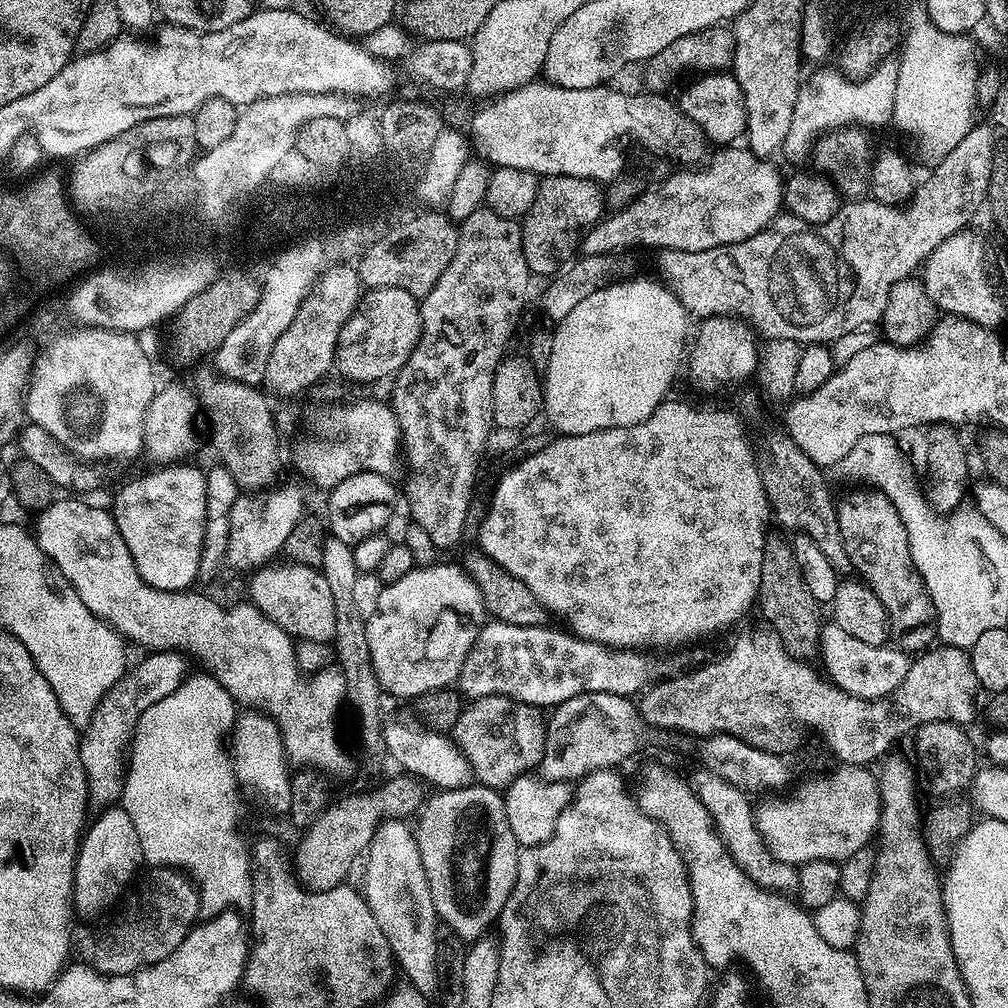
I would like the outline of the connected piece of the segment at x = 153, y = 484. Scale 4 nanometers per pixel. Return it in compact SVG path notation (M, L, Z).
M176 462L171 466L160 466L155 469L149 476L140 476L137 480L132 480L129 484L124 484L120 488L120 493L116 496L116 508L114 507L114 517L118 530L122 534L122 542L126 542L126 550L130 554L130 558L134 558L134 566L138 570L138 574L150 586L154 586L158 590L166 590L167 592L183 592L191 589L192 584L197 582L199 577L199 559L202 558L203 548L203 532L206 530L206 476L203 471L191 468L188 462Z

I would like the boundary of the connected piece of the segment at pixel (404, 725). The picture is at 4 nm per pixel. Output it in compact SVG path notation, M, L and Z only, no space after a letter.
M389 719L383 727L387 755L392 755L404 767L401 769L407 775L424 782L429 780L430 783L437 784L435 787L440 790L462 788L469 783L468 763L451 735L438 732L423 722L411 724L408 720Z

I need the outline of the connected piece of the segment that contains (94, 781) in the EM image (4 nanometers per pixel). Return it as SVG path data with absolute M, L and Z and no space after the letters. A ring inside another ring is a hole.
M152 652L145 656L148 657L141 664L132 664L124 676L105 693L101 701L98 702L89 724L82 729L80 757L85 778L88 780L88 799L93 805L108 806L121 799L126 775L126 761L130 756L132 736L136 733L140 716L147 708L154 706L154 702L158 702L162 698L166 698L166 694L178 690L178 686L189 675L190 669L187 664L189 661L179 652Z

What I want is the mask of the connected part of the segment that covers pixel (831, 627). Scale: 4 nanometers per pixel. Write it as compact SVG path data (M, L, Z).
M833 622L823 625L820 634L819 659L824 659L827 677L840 689L852 696L864 699L884 698L893 693L895 688L909 674L911 665L909 653L899 646L888 648L887 643L872 645L862 642L851 634L846 634Z

